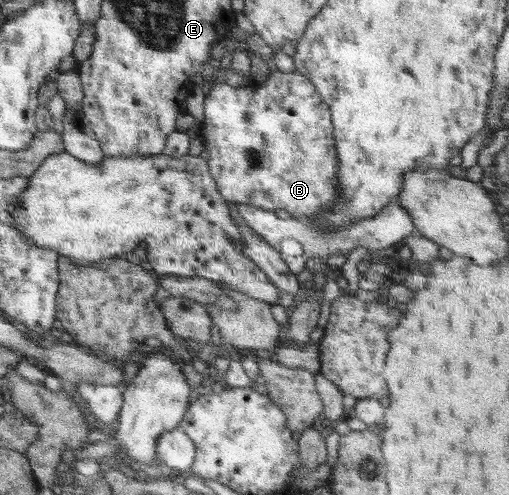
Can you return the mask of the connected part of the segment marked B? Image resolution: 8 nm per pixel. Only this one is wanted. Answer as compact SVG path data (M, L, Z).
M276 71L270 74L270 78L260 87L251 89L247 84L240 88L230 87L227 84L213 85L210 94L205 96L204 100L204 120L201 121L198 137L204 141L204 147L210 153L208 157L211 167L211 175L217 183L219 191L226 200L235 203L242 203L249 206L258 207L266 211L275 212L276 209L288 211L293 218L313 219L313 215L325 213L335 199L339 199L339 187L337 186L337 169L339 169L339 160L337 149L334 147L333 123L331 120L331 111L329 105L322 101L321 95L315 91L314 85L302 76L300 72L282 72Z

